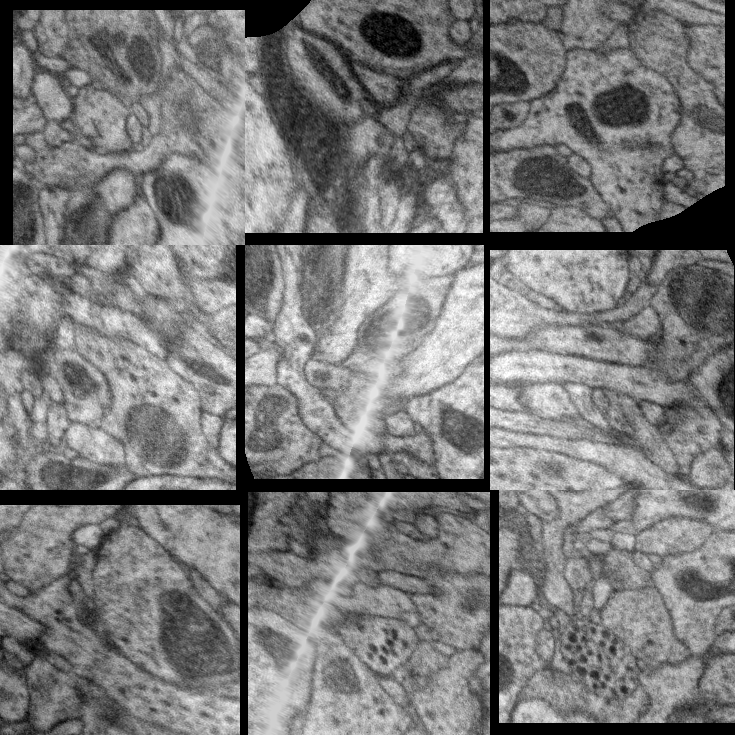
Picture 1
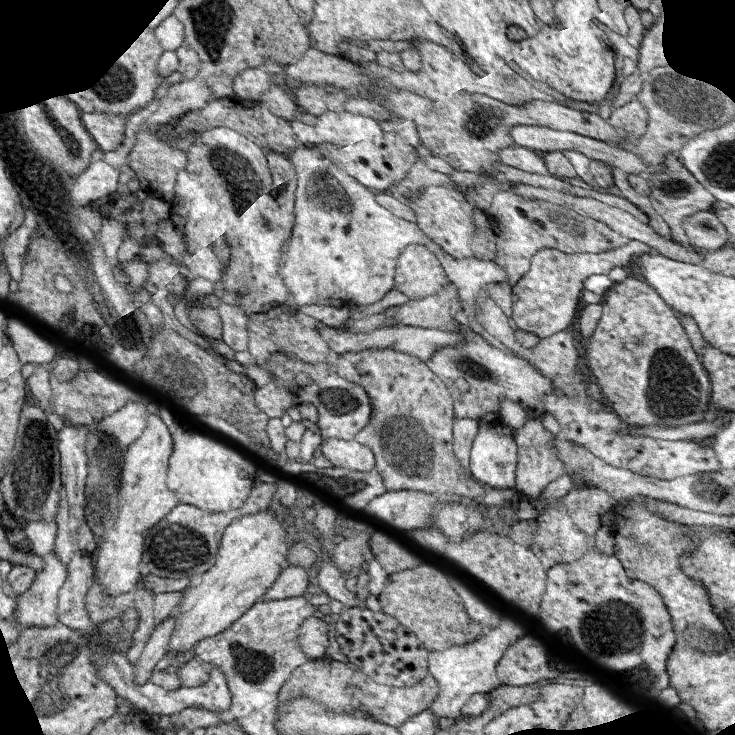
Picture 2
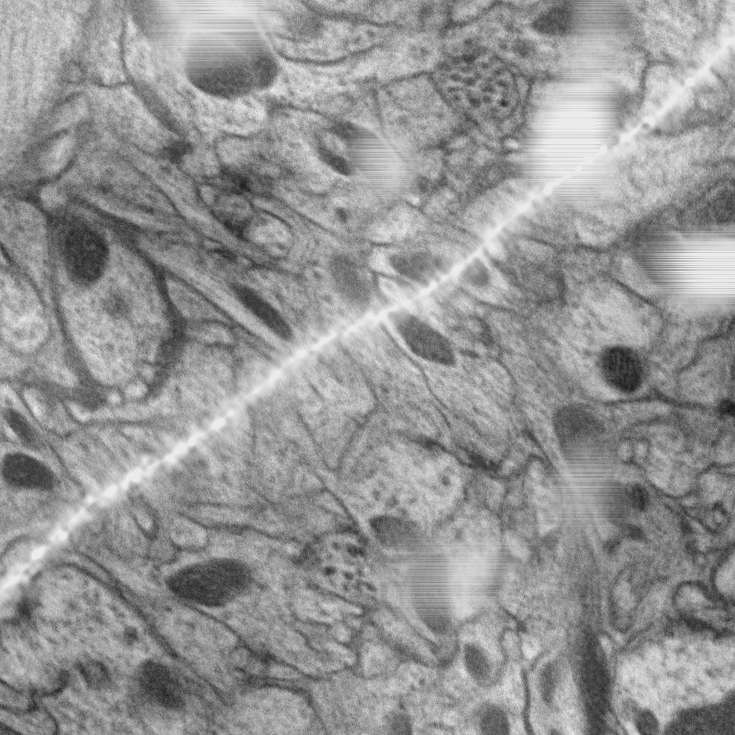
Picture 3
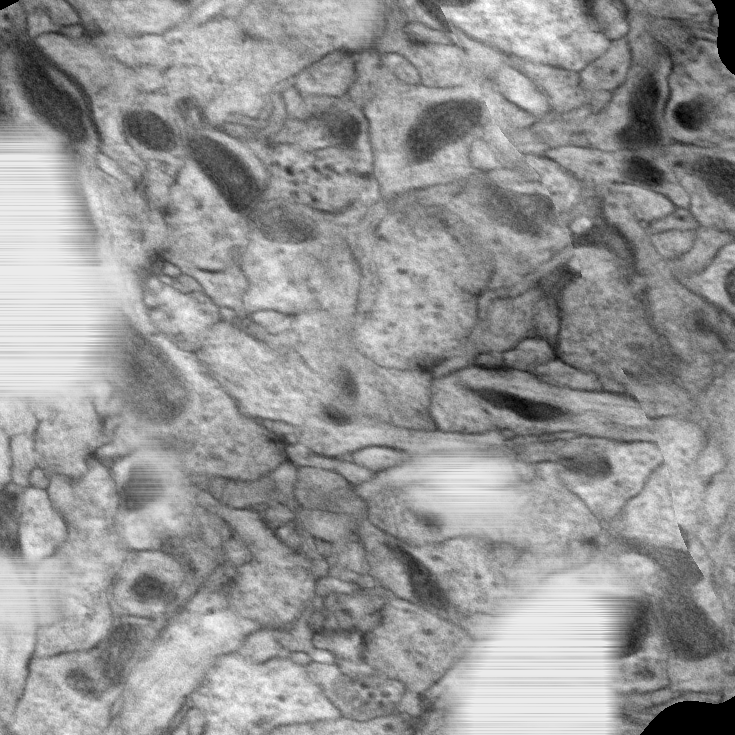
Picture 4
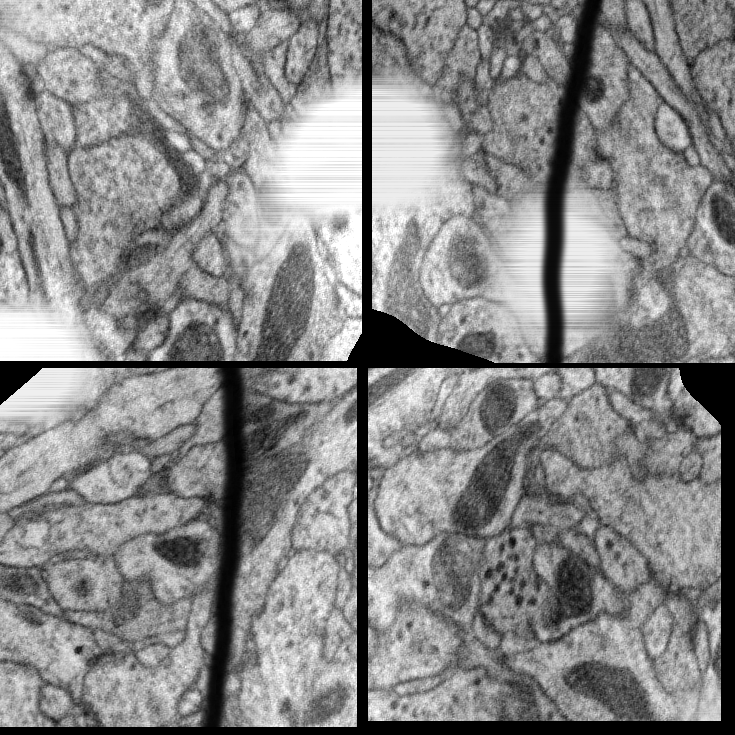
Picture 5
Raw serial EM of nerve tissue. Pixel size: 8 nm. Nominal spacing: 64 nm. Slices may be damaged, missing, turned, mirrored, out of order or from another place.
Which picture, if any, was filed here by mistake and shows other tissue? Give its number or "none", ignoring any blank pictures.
none

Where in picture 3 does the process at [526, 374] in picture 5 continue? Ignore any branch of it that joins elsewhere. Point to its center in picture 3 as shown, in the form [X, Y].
[509, 691]

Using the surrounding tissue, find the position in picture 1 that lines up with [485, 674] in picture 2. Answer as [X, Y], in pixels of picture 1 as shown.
[684, 689]

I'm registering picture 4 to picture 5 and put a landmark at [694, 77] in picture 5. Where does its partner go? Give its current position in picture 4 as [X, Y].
[450, 431]

